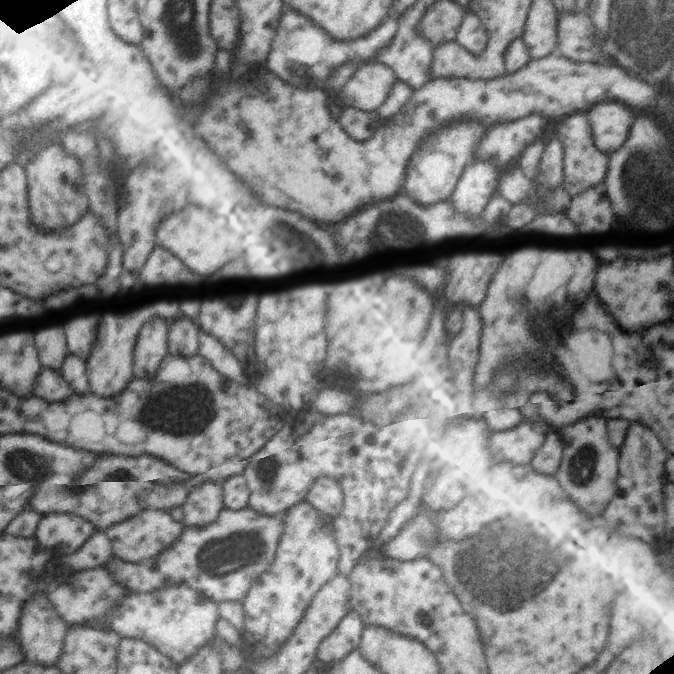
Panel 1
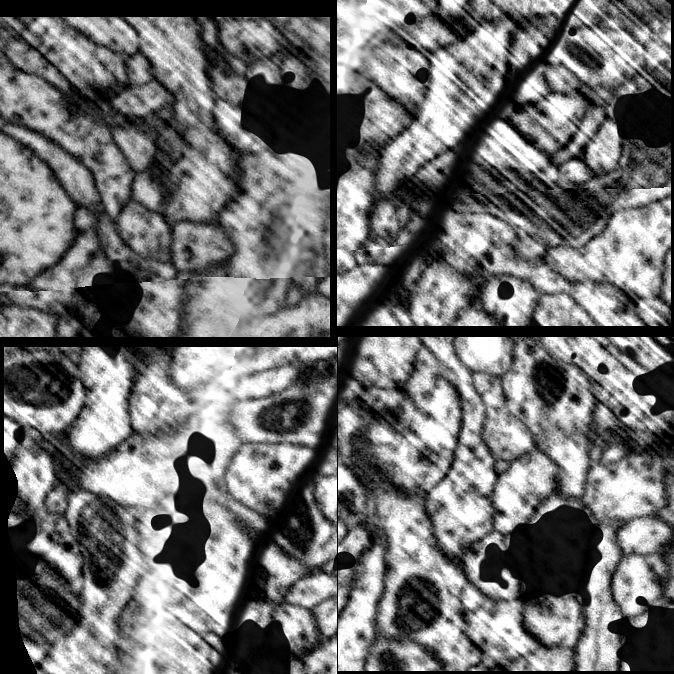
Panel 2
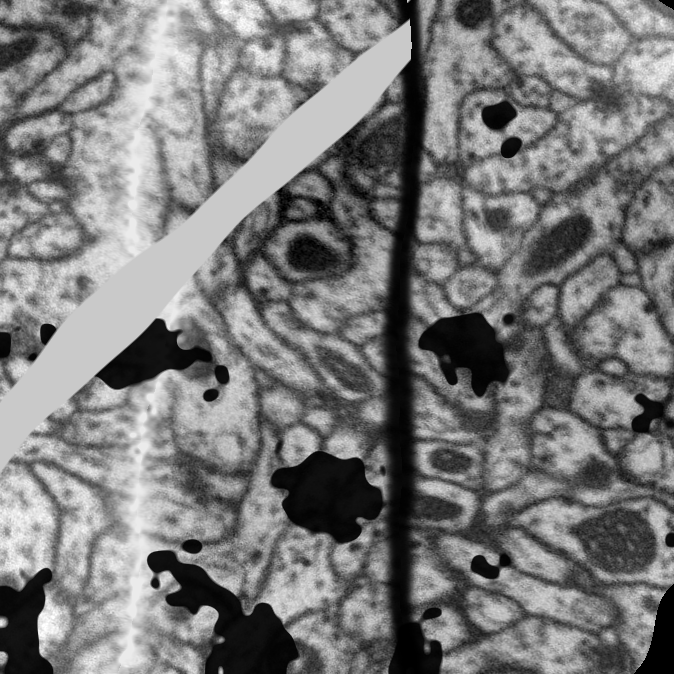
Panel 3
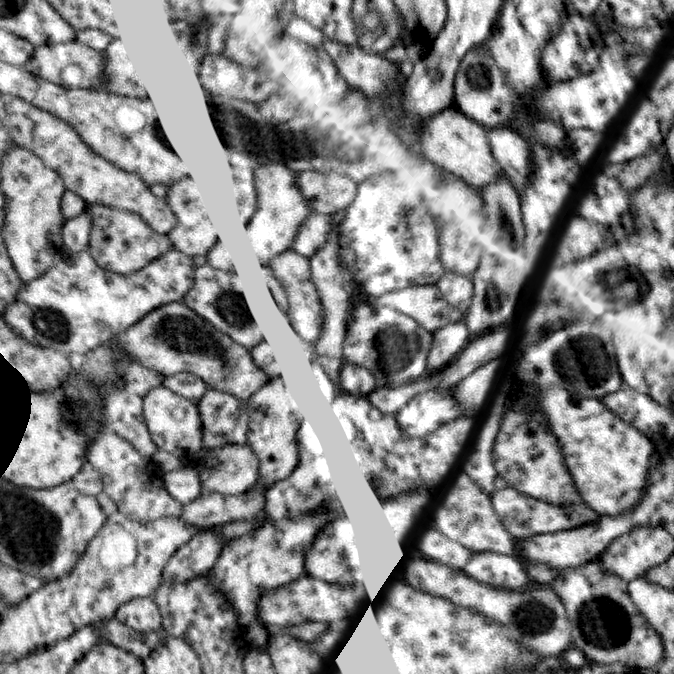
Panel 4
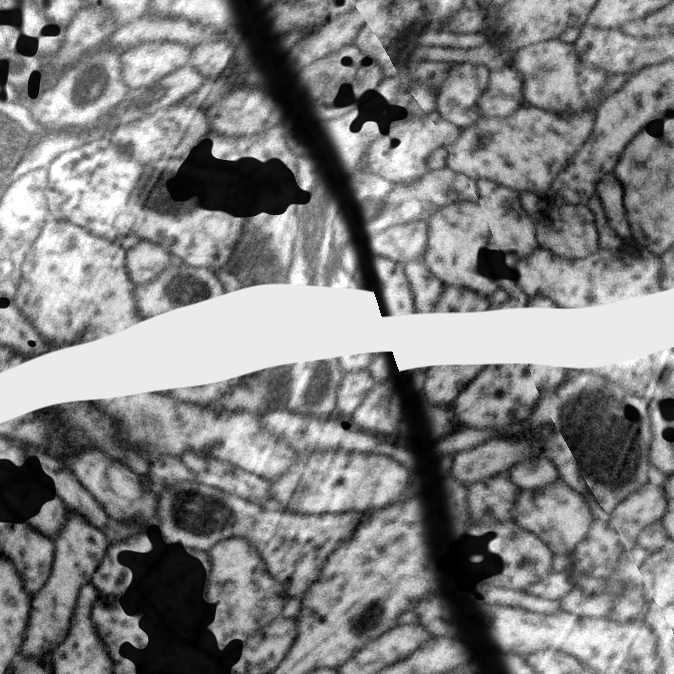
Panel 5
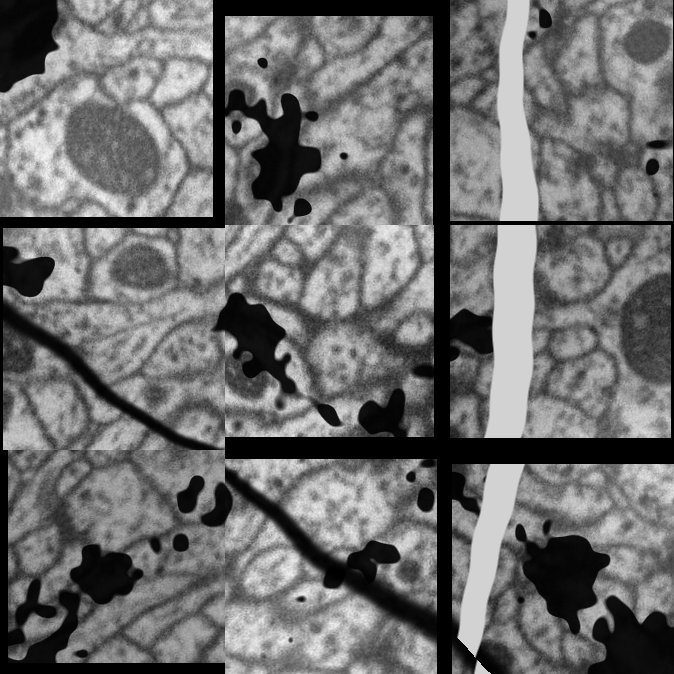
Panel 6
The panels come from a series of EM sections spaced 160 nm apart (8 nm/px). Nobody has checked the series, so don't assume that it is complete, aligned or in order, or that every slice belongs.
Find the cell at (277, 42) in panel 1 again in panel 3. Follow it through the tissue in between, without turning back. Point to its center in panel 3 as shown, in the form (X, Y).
(81, 503)

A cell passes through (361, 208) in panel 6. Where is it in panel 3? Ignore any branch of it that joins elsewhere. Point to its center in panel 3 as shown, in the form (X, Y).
(467, 285)

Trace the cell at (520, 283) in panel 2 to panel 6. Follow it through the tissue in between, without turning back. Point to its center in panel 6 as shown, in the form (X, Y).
(476, 155)

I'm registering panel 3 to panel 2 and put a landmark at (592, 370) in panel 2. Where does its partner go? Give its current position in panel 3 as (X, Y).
(527, 189)

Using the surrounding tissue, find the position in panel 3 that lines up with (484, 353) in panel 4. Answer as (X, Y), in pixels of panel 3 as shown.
(257, 313)

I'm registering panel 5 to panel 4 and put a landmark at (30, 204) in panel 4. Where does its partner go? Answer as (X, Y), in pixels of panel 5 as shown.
(643, 191)

